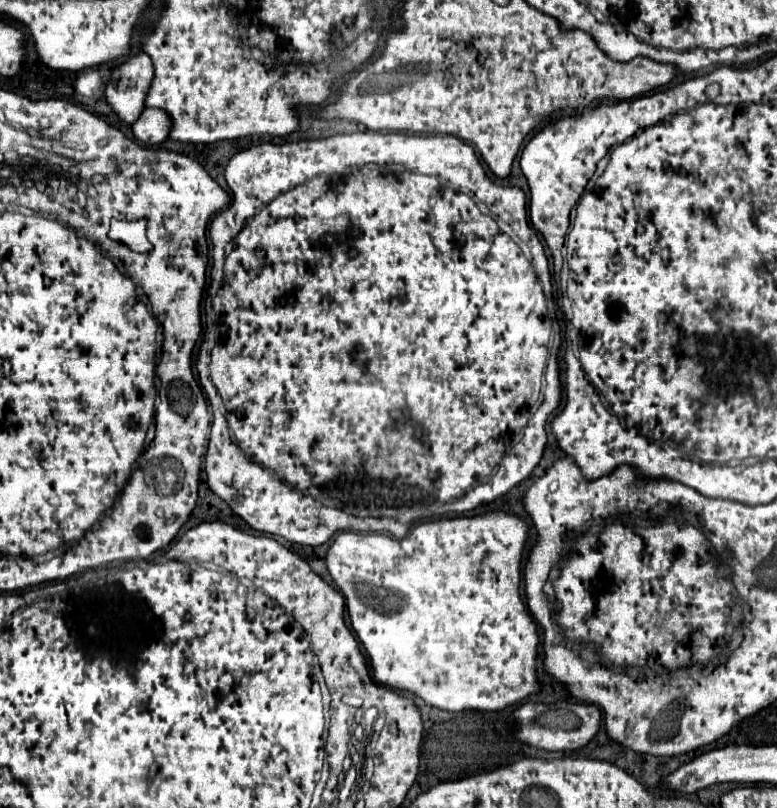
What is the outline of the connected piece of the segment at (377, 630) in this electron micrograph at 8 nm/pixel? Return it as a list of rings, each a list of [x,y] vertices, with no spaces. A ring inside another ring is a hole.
[[[488,512],[482,516],[458,516],[458,518],[442,518],[436,522],[424,522],[414,526],[402,540],[396,540],[388,534],[362,534],[354,536],[352,532],[342,532],[338,534],[336,542],[330,546],[326,554],[326,566],[330,576],[334,578],[338,590],[340,590],[340,580],[358,580],[358,592],[342,592],[346,600],[346,608],[354,626],[356,636],[360,638],[372,668],[374,668],[374,678],[380,684],[386,684],[390,688],[398,690],[408,690],[416,696],[420,696],[426,704],[432,704],[440,710],[450,710],[450,712],[460,712],[460,710],[502,710],[506,706],[518,704],[530,694],[538,692],[538,682],[536,682],[536,652],[538,652],[538,630],[536,624],[524,606],[524,600],[520,598],[520,562],[522,562],[522,552],[524,552],[524,542],[528,536],[528,526],[506,512]]]

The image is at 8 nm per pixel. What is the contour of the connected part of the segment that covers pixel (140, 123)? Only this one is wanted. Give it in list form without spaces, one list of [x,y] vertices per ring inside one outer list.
[[[144,108],[140,118],[132,124],[132,132],[136,140],[156,146],[168,138],[170,132],[170,118],[164,114],[164,110],[158,108]]]

